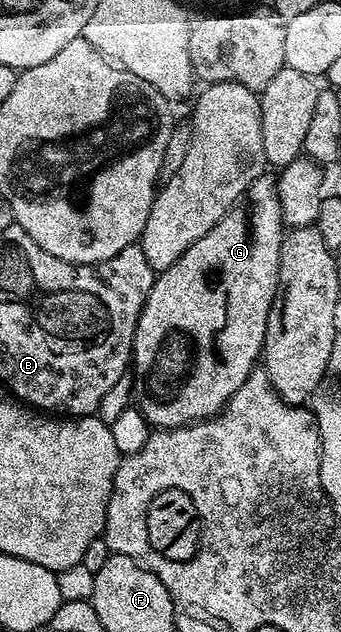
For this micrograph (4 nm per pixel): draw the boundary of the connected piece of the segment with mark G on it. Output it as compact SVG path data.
M269 173L259 175L253 185L249 187L239 203L231 208L201 241L193 241L189 249L185 249L183 256L169 269L158 272L155 277L155 284L141 309L141 317L137 321L135 336L131 342L131 362L133 375L135 371L135 399L134 406L155 429L170 429L173 427L184 427L187 423L198 423L200 419L209 419L212 415L218 415L223 410L224 405L245 385L245 381L256 370L263 353L263 343L266 335L266 321L269 319L270 307L273 305L275 290L278 287L278 259L281 253L281 245L285 234L285 224L283 221L283 210L280 205L278 182L276 178Z

